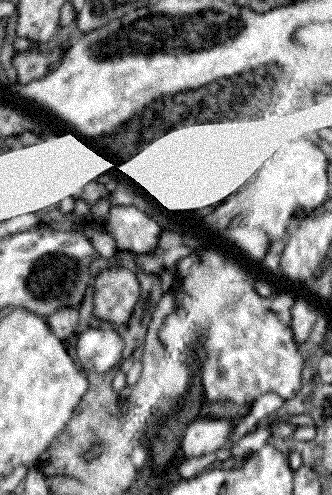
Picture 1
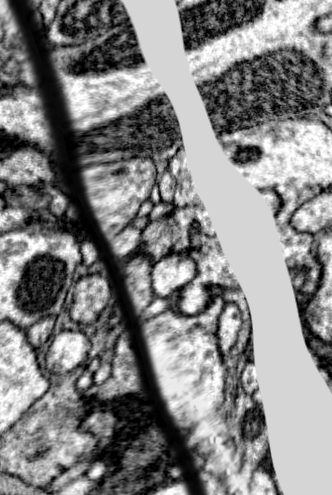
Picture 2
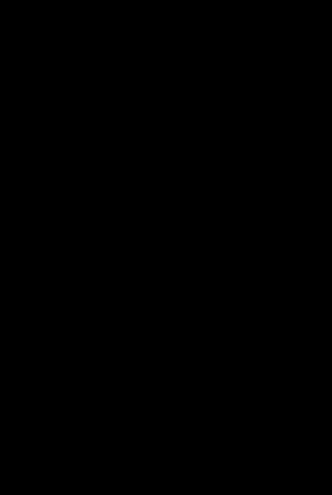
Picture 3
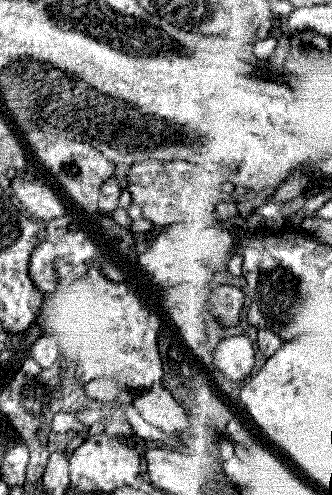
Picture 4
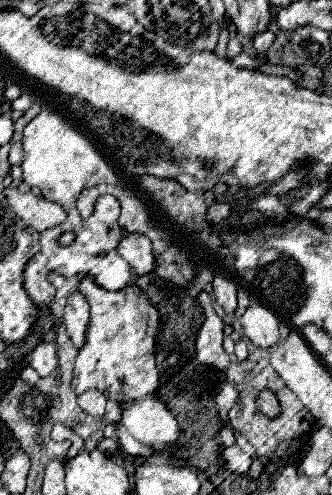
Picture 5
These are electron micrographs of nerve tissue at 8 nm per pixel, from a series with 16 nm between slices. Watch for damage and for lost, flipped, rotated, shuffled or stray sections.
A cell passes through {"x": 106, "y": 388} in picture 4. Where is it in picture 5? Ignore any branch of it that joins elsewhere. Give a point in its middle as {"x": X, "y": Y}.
{"x": 94, "y": 403}

